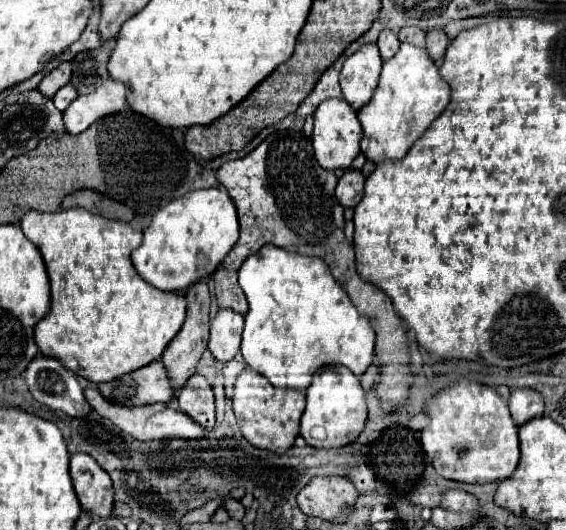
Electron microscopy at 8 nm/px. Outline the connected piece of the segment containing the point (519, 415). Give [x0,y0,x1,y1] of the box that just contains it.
[508,388,544,426]

